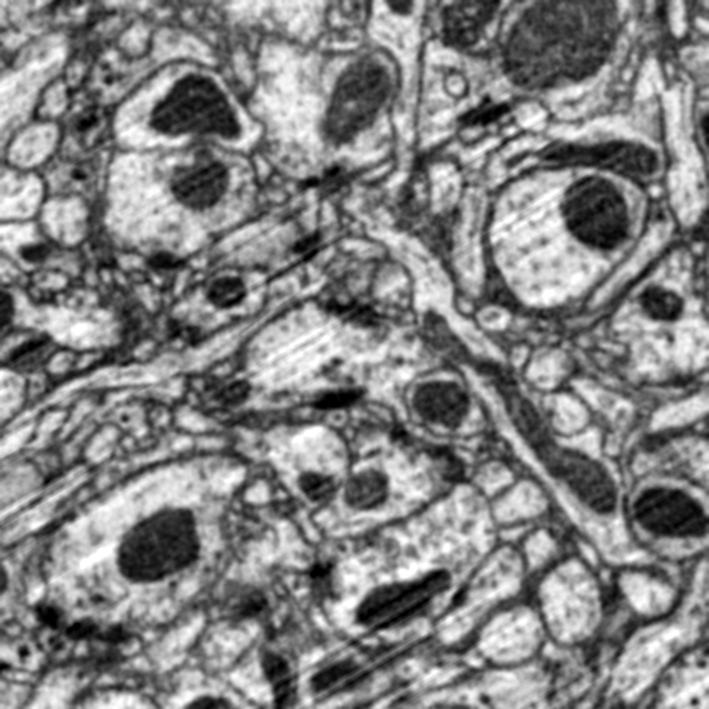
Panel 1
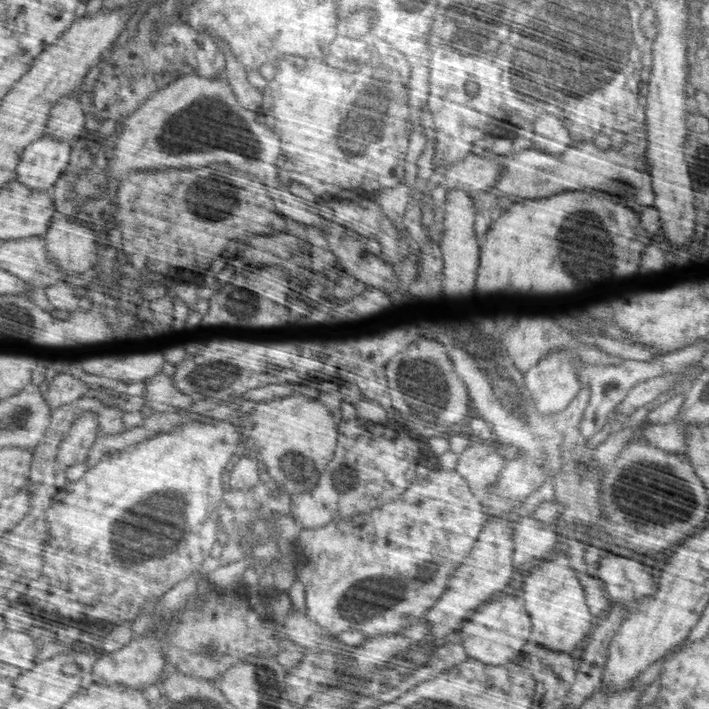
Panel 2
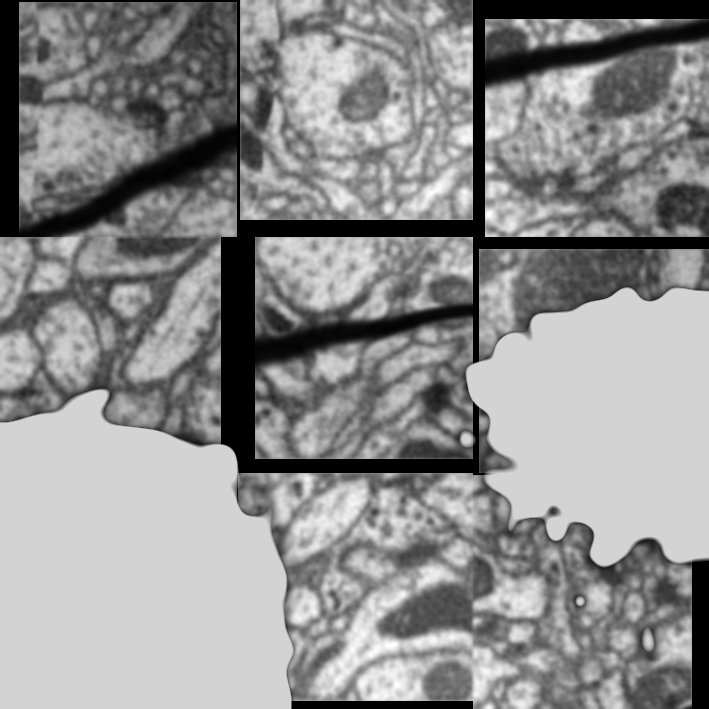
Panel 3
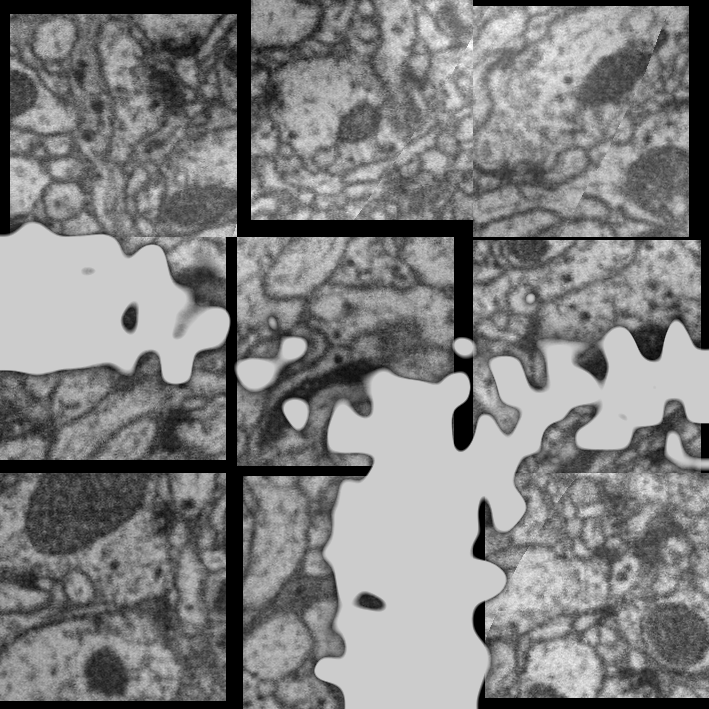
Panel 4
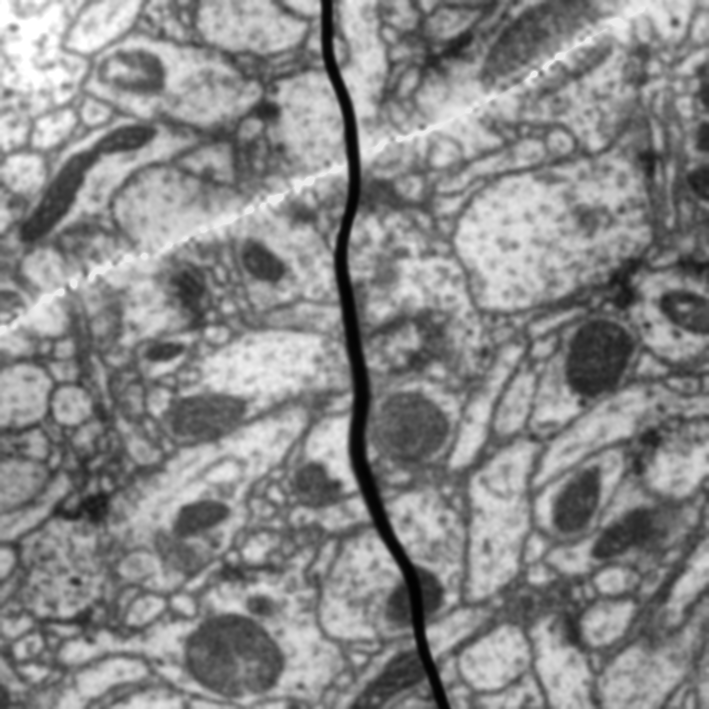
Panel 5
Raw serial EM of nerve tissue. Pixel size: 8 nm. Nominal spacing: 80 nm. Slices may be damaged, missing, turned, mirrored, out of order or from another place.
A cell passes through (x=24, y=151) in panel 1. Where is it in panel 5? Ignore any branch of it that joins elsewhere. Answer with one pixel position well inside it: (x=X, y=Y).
(x=23, y=173)

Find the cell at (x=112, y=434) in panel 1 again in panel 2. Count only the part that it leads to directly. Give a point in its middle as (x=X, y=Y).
(x=80, y=439)

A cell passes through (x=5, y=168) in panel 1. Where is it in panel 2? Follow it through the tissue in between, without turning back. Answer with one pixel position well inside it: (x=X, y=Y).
(x=17, y=212)

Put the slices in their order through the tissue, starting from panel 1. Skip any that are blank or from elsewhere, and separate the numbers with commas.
1, 2, 3, 4, 5

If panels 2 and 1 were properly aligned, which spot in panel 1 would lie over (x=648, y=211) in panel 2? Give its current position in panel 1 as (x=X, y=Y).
(x=658, y=179)

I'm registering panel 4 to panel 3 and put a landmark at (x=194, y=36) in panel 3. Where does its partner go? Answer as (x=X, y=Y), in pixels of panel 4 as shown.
(x=658, y=477)

